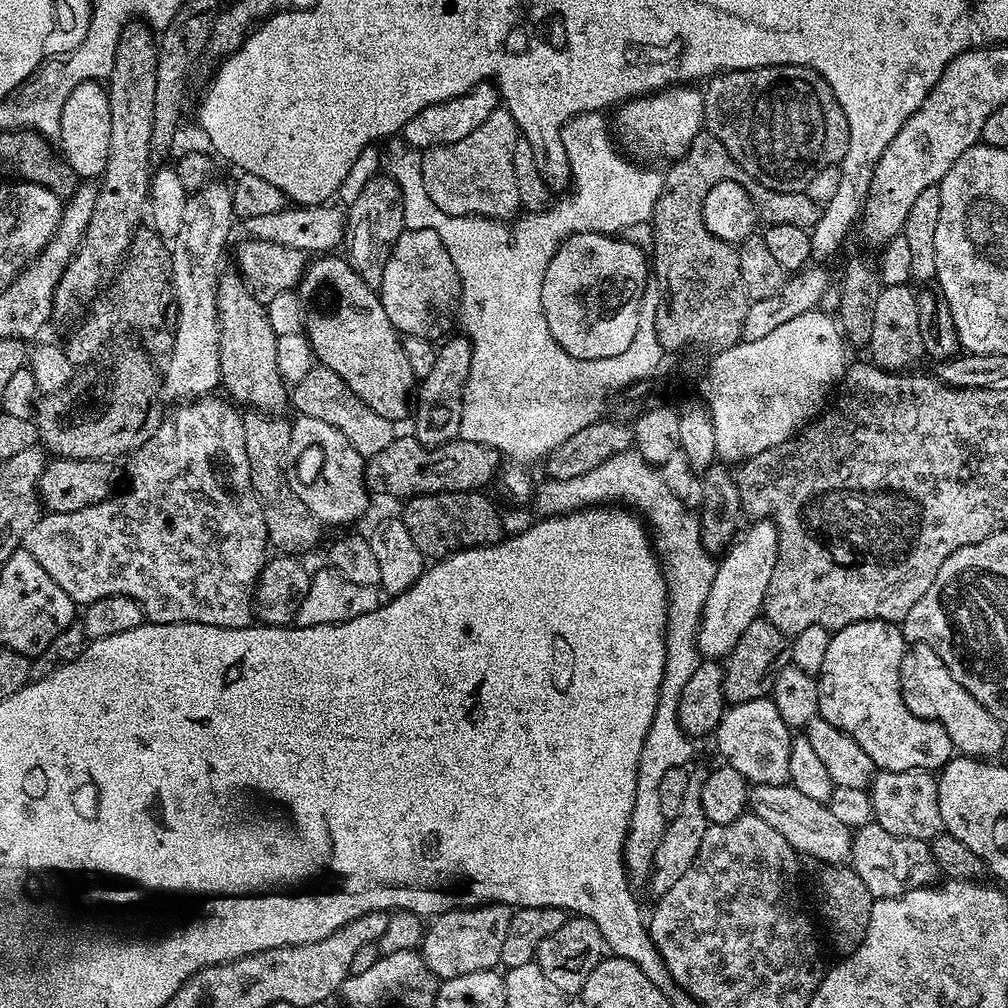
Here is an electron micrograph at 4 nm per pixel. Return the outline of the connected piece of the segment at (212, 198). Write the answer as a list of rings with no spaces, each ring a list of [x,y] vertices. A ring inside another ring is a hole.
[[[219,178],[204,184],[197,192],[191,193],[186,202],[186,211],[182,217],[182,230],[171,237],[172,281],[176,291],[176,333],[174,346],[167,353],[168,365],[162,368],[162,396],[171,402],[187,402],[193,398],[215,393],[220,383],[220,311],[216,301],[216,289],[222,275],[220,259],[224,256],[224,247],[228,244],[228,235],[232,232],[232,220],[236,211],[232,205],[232,189]]]

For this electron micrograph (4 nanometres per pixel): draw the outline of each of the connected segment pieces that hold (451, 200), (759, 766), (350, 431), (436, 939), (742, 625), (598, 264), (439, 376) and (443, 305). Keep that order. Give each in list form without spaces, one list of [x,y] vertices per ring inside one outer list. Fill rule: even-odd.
[[[497,110],[493,112],[490,118],[486,118],[483,128],[474,130],[474,134],[470,134],[462,142],[427,149],[427,151],[419,157],[418,161],[420,169],[422,170],[422,182],[426,182],[426,194],[430,194],[430,202],[434,202],[434,206],[438,206],[438,210],[442,210],[451,216],[485,216],[487,220],[498,220],[501,222],[511,221],[522,208],[520,199],[518,198],[518,182],[514,182],[514,146],[521,138],[520,129],[517,128],[511,114],[507,110]]]
[[[769,697],[727,707],[714,733],[714,741],[726,758],[725,763],[753,785],[782,785],[789,781],[792,737],[791,728],[782,721],[777,706]]]
[[[314,366],[310,374],[291,389],[290,404],[293,409],[297,408],[295,411],[299,415],[318,418],[318,422],[327,422],[334,426],[334,430],[342,430],[350,446],[366,458],[378,454],[378,450],[386,450],[398,435],[397,429],[392,429],[395,428],[393,421],[382,418],[382,414],[374,414],[374,410],[370,410],[370,406],[366,406],[366,402],[362,402],[362,398],[334,374],[334,370],[323,366]]]
[[[478,904],[474,908],[452,908],[431,917],[424,929],[422,955],[432,975],[445,981],[462,978],[462,974],[493,971],[500,964],[512,914],[513,909],[507,904]]]
[[[756,520],[748,528],[748,533],[741,535],[723,553],[714,574],[714,586],[710,588],[710,598],[706,598],[706,606],[700,615],[700,628],[696,632],[696,646],[704,658],[724,658],[734,650],[738,638],[742,638],[742,630],[750,626],[761,615],[766,598],[766,590],[770,586],[770,574],[774,574],[774,566],[778,562],[778,530],[771,520]]]
[[[606,232],[572,233],[560,244],[560,248],[554,254],[554,258],[550,258],[550,266],[546,266],[546,278],[542,282],[542,310],[546,314],[546,324],[550,326],[550,334],[554,334],[554,342],[558,342],[558,346],[562,346],[562,350],[566,350],[566,354],[570,354],[579,360],[614,358],[618,354],[622,354],[622,350],[626,350],[630,346],[630,342],[634,342],[634,334],[638,334],[638,314],[646,295],[644,287],[648,284],[648,276],[650,280],[650,260],[646,255],[645,249],[616,234]]]
[[[457,334],[453,340],[445,339],[444,345],[436,348],[436,361],[430,374],[419,381],[415,389],[414,416],[416,412],[416,429],[414,435],[422,446],[441,448],[444,444],[457,439],[460,434],[460,415],[462,414],[462,398],[464,387],[470,378],[470,362],[472,361],[472,343],[463,334]]]
[[[425,228],[405,230],[392,248],[390,262],[386,262],[386,274],[382,274],[378,289],[386,318],[390,318],[396,331],[429,341],[434,336],[443,337],[443,332],[452,324],[459,294],[460,279],[454,270],[454,262],[450,262],[446,246],[442,246],[442,238],[438,238],[434,230]]]

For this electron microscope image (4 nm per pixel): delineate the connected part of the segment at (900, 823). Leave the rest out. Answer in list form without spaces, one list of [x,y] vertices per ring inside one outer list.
[[[915,768],[905,772],[877,771],[873,775],[870,793],[875,823],[895,836],[909,836],[931,842],[944,832],[942,810],[938,810],[937,777],[931,771]]]

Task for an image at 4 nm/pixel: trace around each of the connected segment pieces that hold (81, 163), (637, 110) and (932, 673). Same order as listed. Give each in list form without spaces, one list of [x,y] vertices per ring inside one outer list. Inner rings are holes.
[[[81,80],[70,94],[64,97],[60,111],[58,143],[62,146],[63,161],[70,165],[79,179],[99,179],[109,160],[110,108],[109,96],[103,83]]]
[[[696,86],[662,88],[659,92],[625,99],[618,111],[614,132],[629,153],[665,156],[672,162],[687,154],[695,136],[704,128],[704,93]]]
[[[912,644],[905,651],[904,661],[900,667],[900,693],[904,699],[904,705],[914,715],[923,720],[933,720],[950,734],[950,742],[953,749],[961,756],[973,758],[996,758],[1004,748],[1005,725],[950,670],[946,670],[946,662],[930,650],[925,644]]]

